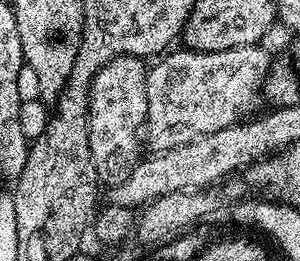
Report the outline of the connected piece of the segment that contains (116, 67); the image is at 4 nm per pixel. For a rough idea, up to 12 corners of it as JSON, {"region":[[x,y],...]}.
{"region":[[120,55],[94,77],[90,157],[105,188],[142,158],[148,67]]}

